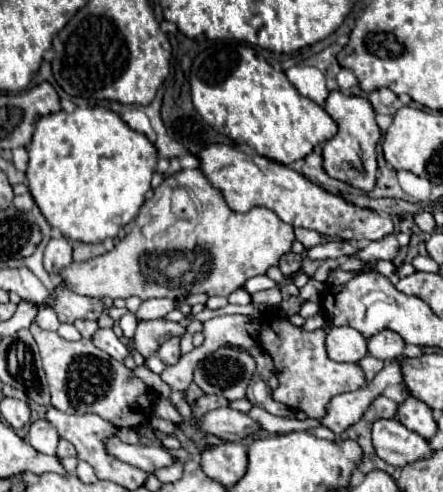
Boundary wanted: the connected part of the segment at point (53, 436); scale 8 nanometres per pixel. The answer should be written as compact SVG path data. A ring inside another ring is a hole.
M37 420L37 422L31 422L27 440L29 440L29 444L31 444L35 450L39 450L39 452L43 452L43 454L55 454L59 436L57 436L55 426L51 426L51 422L47 422L47 420Z

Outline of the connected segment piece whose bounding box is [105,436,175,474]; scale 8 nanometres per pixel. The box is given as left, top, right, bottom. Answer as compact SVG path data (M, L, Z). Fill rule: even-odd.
M111 436L105 440L105 450L121 460L121 462L127 462L135 468L141 468L143 472L151 474L155 472L157 468L163 468L163 466L169 466L175 458L163 450L161 446L157 444L127 444L127 442L121 442L117 436Z

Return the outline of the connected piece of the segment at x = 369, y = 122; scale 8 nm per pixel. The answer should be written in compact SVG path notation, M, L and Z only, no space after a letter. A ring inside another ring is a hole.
M333 90L329 92L329 98L325 102L325 112L337 122L339 130L331 140L323 144L323 170L335 180L341 180L363 192L371 192L375 188L375 170L377 170L375 146L381 138L373 106L363 96L345 96L343 92Z

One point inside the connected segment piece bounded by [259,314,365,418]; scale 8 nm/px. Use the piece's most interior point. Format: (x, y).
(308, 378)

